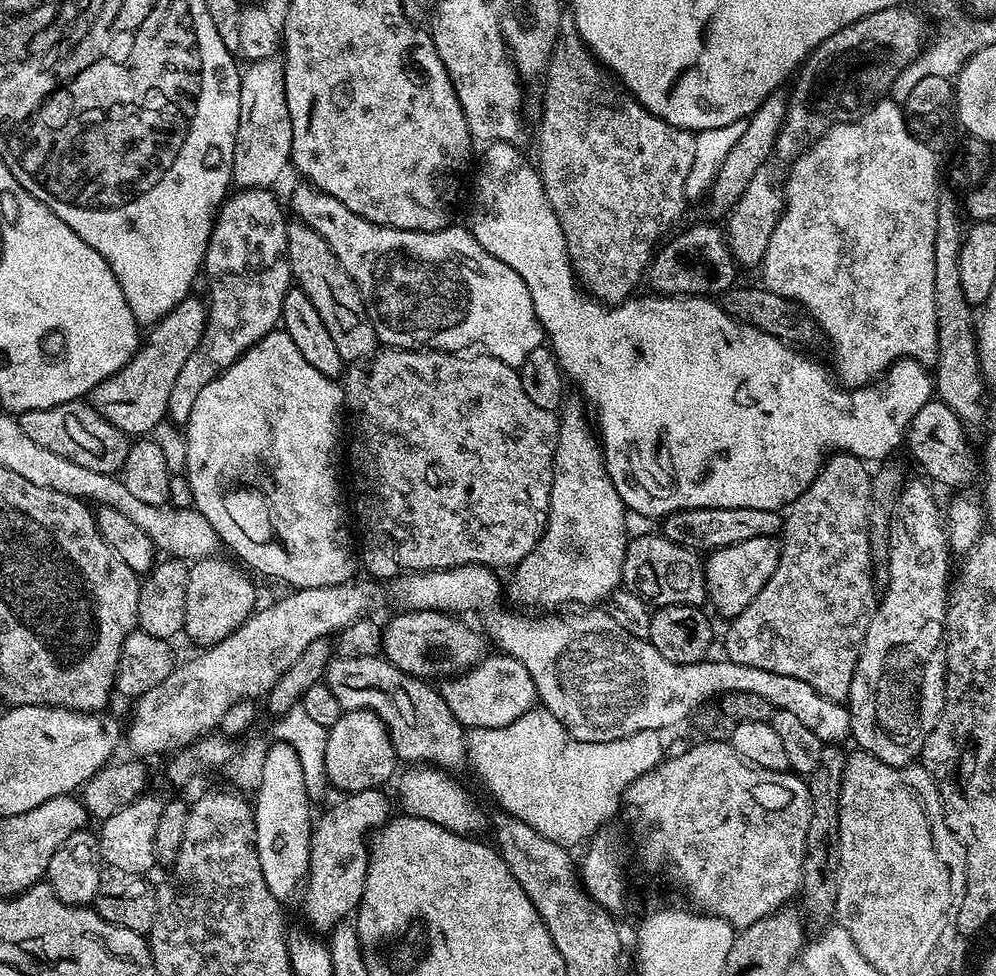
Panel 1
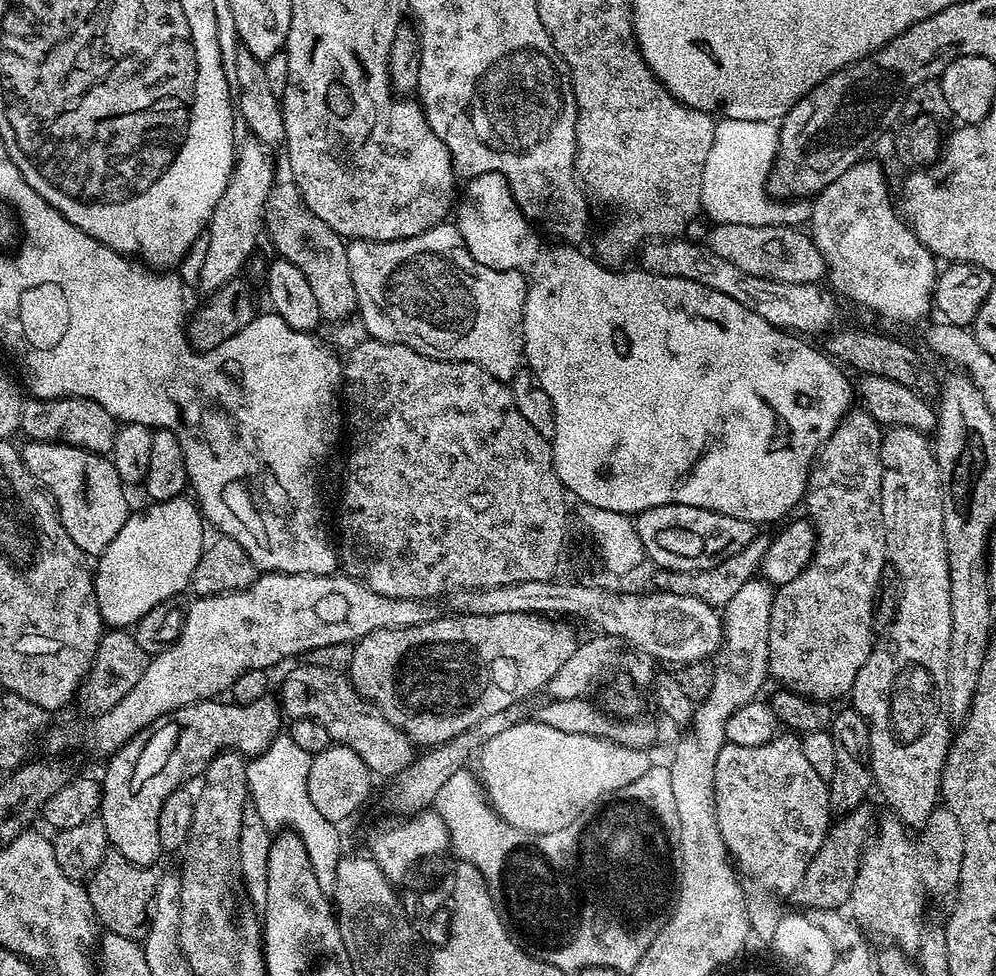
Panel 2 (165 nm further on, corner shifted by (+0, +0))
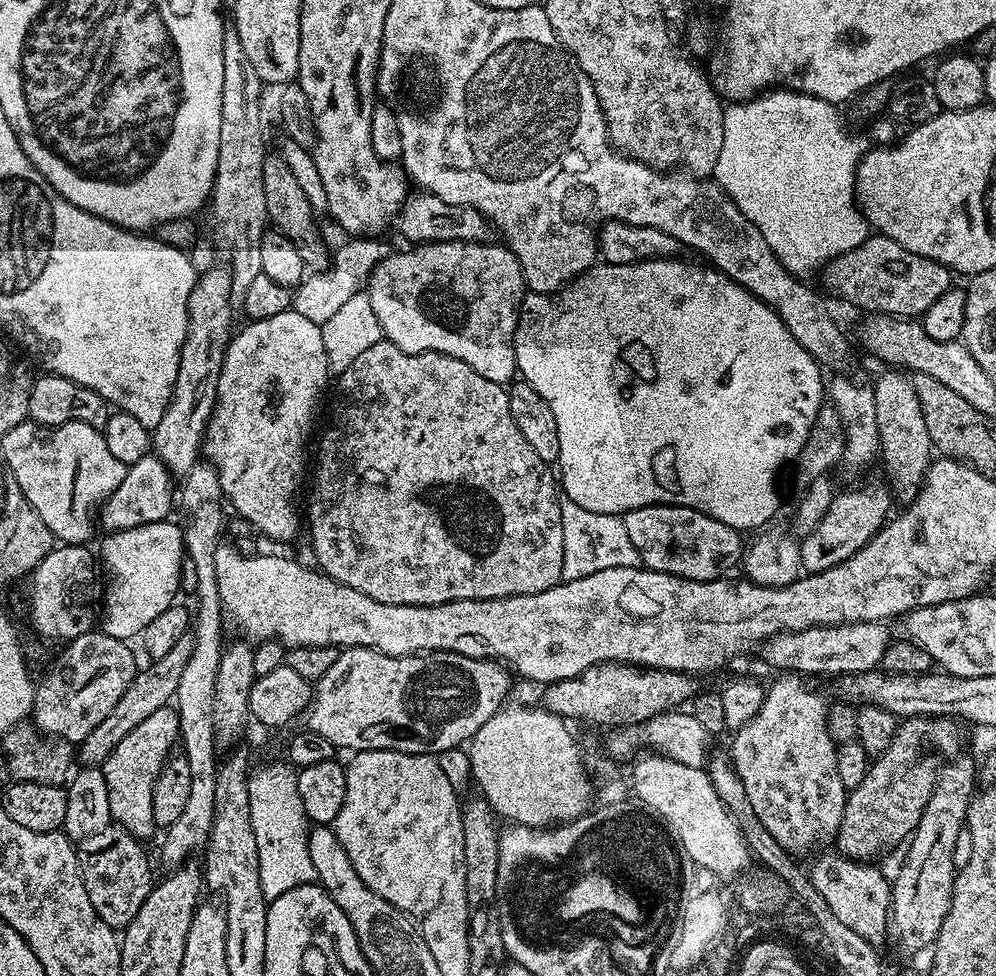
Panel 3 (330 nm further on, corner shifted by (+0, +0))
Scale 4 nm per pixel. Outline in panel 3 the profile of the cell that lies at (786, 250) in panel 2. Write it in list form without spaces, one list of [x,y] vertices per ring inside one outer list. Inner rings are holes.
[[[870,234],[866,238],[866,242],[862,242],[854,250],[850,250],[846,254],[837,256],[836,259],[830,261],[828,265],[823,269],[822,277],[824,276],[824,284],[832,292],[837,292],[842,299],[848,304],[853,304],[856,308],[865,308],[865,313],[879,314],[882,316],[898,316],[901,318],[920,318],[923,317],[926,310],[930,310],[930,306],[934,306],[934,302],[938,302],[938,298],[942,298],[942,294],[946,294],[949,288],[954,284],[954,273],[952,269],[946,267],[945,264],[939,264],[934,262],[930,258],[922,258],[918,254],[910,254],[910,250],[906,250],[902,246],[898,246],[898,242],[894,242],[890,238],[881,236],[879,234]]]

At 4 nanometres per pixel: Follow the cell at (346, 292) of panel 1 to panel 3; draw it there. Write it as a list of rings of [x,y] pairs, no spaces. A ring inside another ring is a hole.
[[[270,154],[262,166],[262,186],[266,189],[266,210],[271,227],[275,231],[286,234],[294,246],[298,246],[298,254],[302,254],[305,269],[312,272],[323,272],[330,263],[330,247],[324,241],[320,228],[316,225],[317,213],[313,212],[306,194],[298,187],[293,171],[278,154]]]

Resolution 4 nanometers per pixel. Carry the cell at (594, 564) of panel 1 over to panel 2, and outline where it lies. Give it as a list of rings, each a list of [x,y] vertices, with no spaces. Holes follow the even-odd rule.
[[[522,612],[520,614],[490,614],[489,616],[452,616],[441,615],[435,620],[428,620],[425,624],[410,626],[409,628],[383,628],[366,634],[361,640],[355,641],[353,660],[346,671],[350,677],[350,683],[357,692],[366,700],[372,701],[376,708],[395,728],[407,734],[408,739],[416,746],[435,746],[445,744],[450,738],[470,730],[476,724],[482,722],[490,714],[497,714],[508,707],[519,705],[527,696],[532,696],[536,691],[547,689],[551,679],[562,669],[566,660],[574,654],[578,645],[576,632],[571,628],[571,623],[557,622],[552,618],[545,618],[543,615],[534,612]]]

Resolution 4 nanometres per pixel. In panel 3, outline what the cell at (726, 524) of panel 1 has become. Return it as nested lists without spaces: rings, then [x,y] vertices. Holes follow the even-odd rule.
[[[651,504],[623,513],[623,517],[626,534],[630,534],[634,550],[638,550],[641,565],[654,572],[665,572],[687,580],[718,580],[727,573],[724,572],[727,568],[741,563],[746,548],[737,529],[693,508],[677,504]]]

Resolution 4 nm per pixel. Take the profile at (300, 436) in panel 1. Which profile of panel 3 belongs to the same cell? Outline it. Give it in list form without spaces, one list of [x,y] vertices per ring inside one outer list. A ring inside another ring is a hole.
[[[289,310],[282,314],[274,314],[274,318],[262,318],[245,323],[245,328],[235,333],[228,344],[226,358],[222,362],[222,374],[218,378],[218,394],[212,416],[208,419],[208,429],[204,431],[202,445],[203,455],[207,463],[215,466],[218,474],[218,482],[222,482],[225,501],[232,502],[236,496],[236,488],[244,488],[244,509],[240,516],[249,520],[258,531],[272,540],[292,540],[302,532],[302,512],[296,509],[296,495],[300,492],[300,483],[304,480],[304,447],[308,444],[308,435],[312,432],[312,423],[316,420],[316,407],[324,396],[324,387],[328,384],[330,373],[328,359],[326,358],[326,346],[322,346],[321,325],[310,322],[310,318],[302,318],[295,310]]]

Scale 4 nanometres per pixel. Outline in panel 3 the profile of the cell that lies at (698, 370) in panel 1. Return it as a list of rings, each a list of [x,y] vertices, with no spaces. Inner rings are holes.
[[[669,258],[666,260],[643,260],[633,264],[606,264],[597,262],[591,268],[581,272],[573,279],[567,288],[560,289],[558,295],[547,292],[528,292],[523,302],[520,304],[520,317],[516,323],[516,333],[512,341],[516,351],[516,370],[522,377],[523,383],[534,386],[542,398],[546,398],[546,406],[550,406],[550,411],[554,414],[554,422],[558,422],[558,446],[560,447],[560,459],[558,461],[558,480],[562,485],[562,492],[567,499],[573,500],[582,510],[594,510],[594,514],[614,514],[615,516],[645,508],[651,504],[677,504],[683,508],[693,508],[710,518],[718,518],[718,522],[726,522],[726,526],[737,530],[744,528],[763,529],[768,519],[776,512],[776,507],[780,504],[780,492],[776,489],[776,475],[780,472],[780,467],[788,459],[799,457],[804,449],[804,444],[808,440],[810,430],[814,426],[816,416],[820,413],[822,405],[826,400],[826,380],[820,377],[822,373],[821,365],[803,348],[802,345],[790,334],[790,330],[782,322],[775,310],[768,304],[763,304],[752,292],[747,292],[738,282],[734,282],[724,272],[718,272],[711,266],[699,268],[696,264],[687,264],[684,258]]]

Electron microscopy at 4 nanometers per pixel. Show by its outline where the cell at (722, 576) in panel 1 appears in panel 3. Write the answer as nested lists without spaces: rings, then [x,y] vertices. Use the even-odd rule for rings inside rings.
[[[887,483],[864,484],[853,492],[841,491],[834,498],[834,502],[830,502],[830,510],[826,510],[826,518],[822,518],[818,526],[814,526],[809,536],[799,541],[801,569],[805,573],[821,572],[846,562],[846,558],[862,550],[866,542],[870,542],[870,538],[874,538],[884,527],[889,519],[888,511],[891,510],[892,504],[894,505],[894,497]]]

